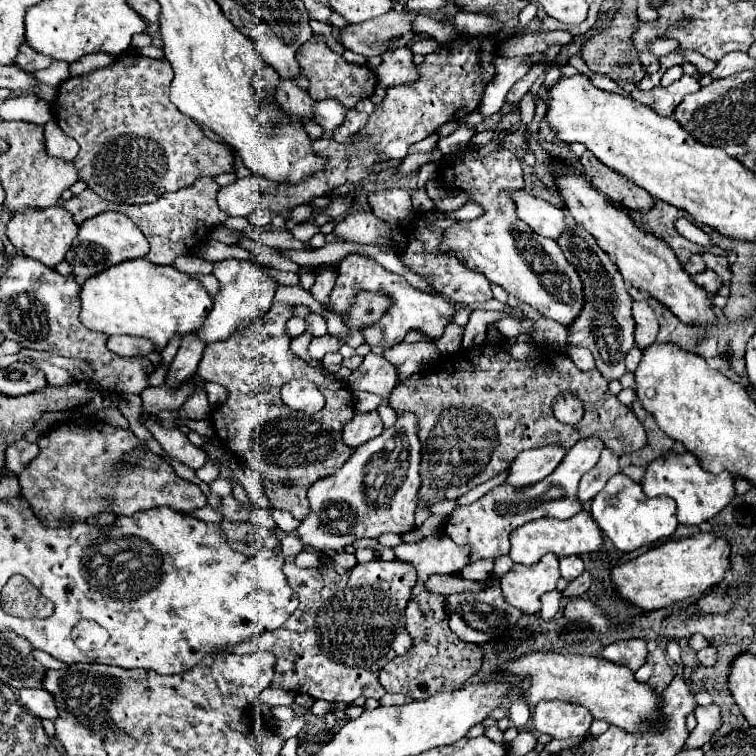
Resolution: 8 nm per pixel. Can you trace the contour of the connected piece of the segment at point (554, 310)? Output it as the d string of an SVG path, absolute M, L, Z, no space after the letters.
M467 146L441 164L441 184L449 192L467 194L469 202L483 208L483 216L475 220L459 220L445 228L439 250L465 262L473 272L485 274L489 282L503 286L507 294L519 302L531 304L545 318L569 326L583 308L581 280L555 240L531 232L531 228L519 220L515 202L511 202L511 192L525 190L523 168L517 154L499 148L487 156L479 156L475 148Z

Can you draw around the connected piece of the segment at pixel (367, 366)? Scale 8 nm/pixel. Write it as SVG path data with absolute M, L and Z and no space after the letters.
M367 354L357 370L349 376L351 390L365 390L379 394L381 398L387 398L391 390L397 386L397 374L395 366L387 362L383 356Z

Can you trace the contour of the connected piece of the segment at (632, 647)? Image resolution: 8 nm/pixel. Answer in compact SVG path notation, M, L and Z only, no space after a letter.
M641 638L613 642L603 648L603 658L607 658L613 664L627 666L631 672L637 672L637 668L645 664L645 644L647 642Z

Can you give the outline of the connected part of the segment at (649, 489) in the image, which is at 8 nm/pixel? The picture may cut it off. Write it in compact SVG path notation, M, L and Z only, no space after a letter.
M671 454L665 458L657 458L647 466L645 478L641 482L643 492L653 496L669 496L677 502L677 514L681 524L701 524L711 520L715 514L719 514L735 496L735 476L731 472L711 474L701 466L701 462L691 454Z

